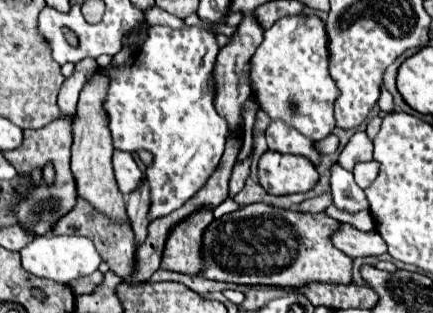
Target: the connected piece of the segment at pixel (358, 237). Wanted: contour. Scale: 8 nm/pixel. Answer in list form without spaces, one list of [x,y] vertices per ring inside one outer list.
[[[341,225],[339,233],[335,233],[333,237],[333,245],[341,249],[345,255],[349,255],[351,259],[383,255],[387,251],[387,245],[383,245],[383,237],[379,237],[375,229],[369,233],[363,233],[353,229],[351,225]]]

